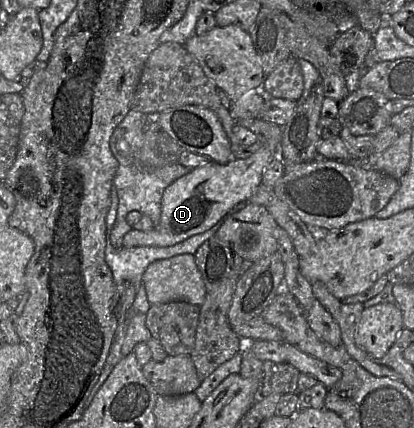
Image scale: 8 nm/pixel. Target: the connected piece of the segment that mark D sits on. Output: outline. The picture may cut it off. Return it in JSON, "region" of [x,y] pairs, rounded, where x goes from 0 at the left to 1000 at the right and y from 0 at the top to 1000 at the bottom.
{"region":[[[633,339],[621,355],[594,371],[560,369],[543,383],[502,376],[461,395],[396,444],[384,523],[350,542],[319,533],[300,551],[297,577],[408,577],[493,544],[568,479],[599,472],[633,428],[635,402],[662,367],[674,364]]]}

